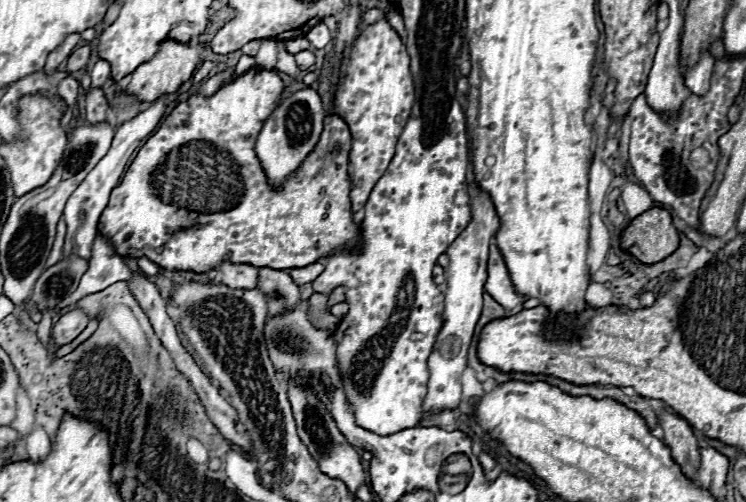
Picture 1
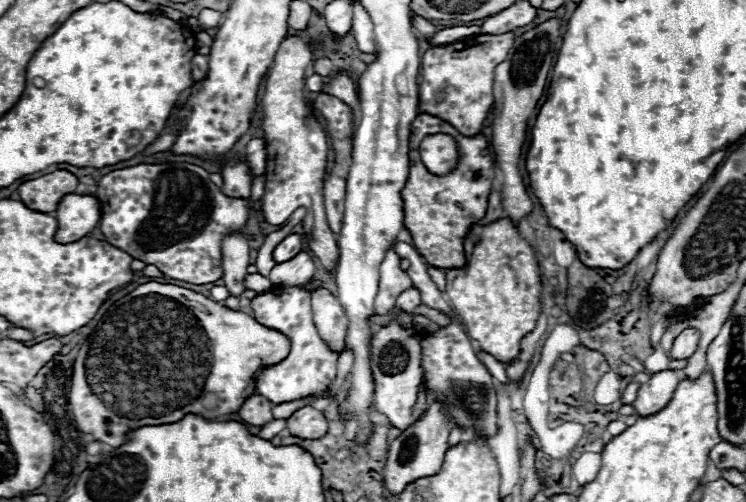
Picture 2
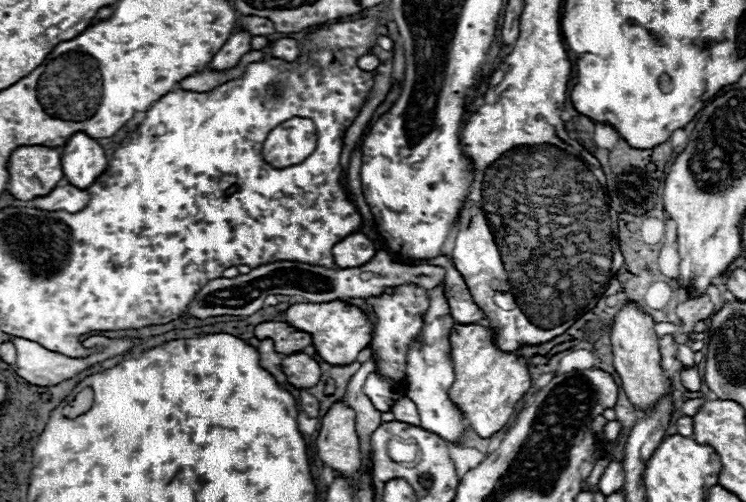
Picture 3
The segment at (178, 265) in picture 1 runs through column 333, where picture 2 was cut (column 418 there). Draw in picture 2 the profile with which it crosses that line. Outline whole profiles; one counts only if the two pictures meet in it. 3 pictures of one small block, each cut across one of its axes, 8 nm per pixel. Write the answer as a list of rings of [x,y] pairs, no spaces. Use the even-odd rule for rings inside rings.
[[[418,114],[412,122],[410,135],[410,168],[408,168],[408,180],[402,188],[402,202],[404,202],[404,226],[412,234],[412,244],[418,250],[418,254],[436,268],[460,268],[464,266],[464,246],[462,240],[468,234],[470,226],[478,222],[486,214],[488,196],[492,188],[494,178],[494,162],[492,158],[486,158],[484,150],[490,148],[490,142],[484,134],[476,134],[472,138],[462,136],[456,128],[452,128],[448,122],[430,116],[430,114]],[[428,134],[448,134],[456,138],[456,144],[460,146],[462,160],[458,168],[448,174],[448,178],[432,176],[418,156],[418,146]]]

